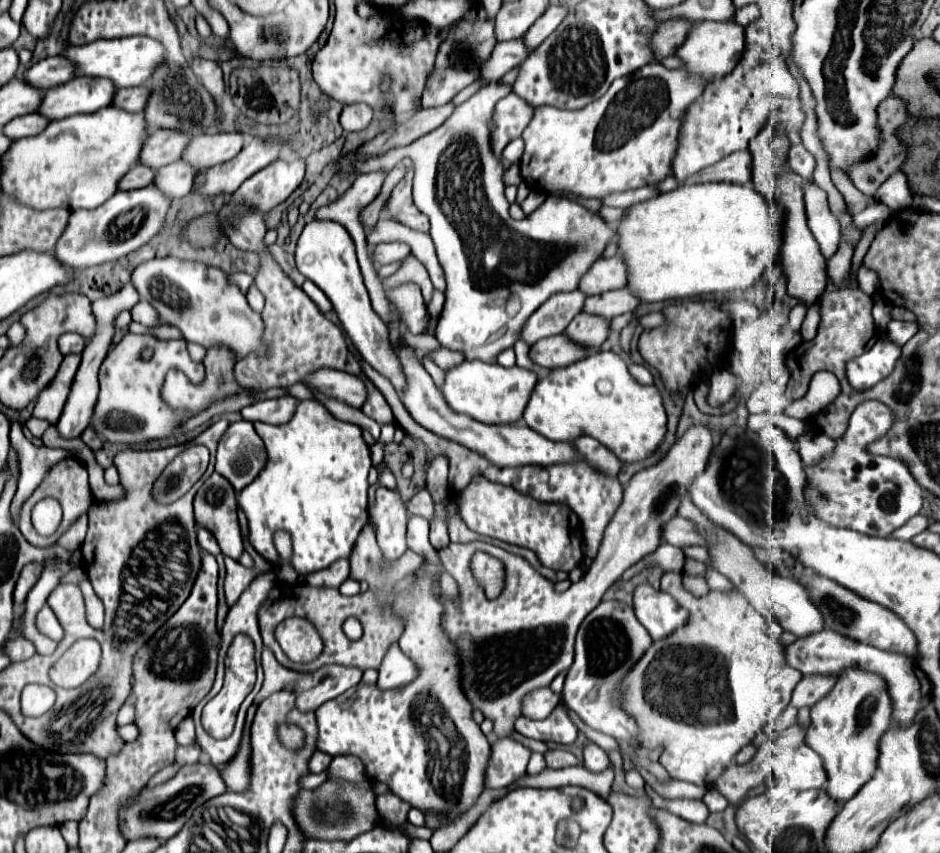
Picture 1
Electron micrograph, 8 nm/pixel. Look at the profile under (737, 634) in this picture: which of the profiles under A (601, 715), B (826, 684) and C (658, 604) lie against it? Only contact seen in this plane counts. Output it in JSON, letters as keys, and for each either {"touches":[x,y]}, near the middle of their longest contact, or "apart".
{"A":{"touches":[620,700]},"B":{"touches":[793,690]},"C":{"touches":[678,605]}}

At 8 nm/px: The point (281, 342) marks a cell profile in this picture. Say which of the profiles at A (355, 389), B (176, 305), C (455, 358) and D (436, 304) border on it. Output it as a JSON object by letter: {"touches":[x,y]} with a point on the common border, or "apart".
{"A":{"touches":[332,369]},"B":{"touches":[263,330]},"C":"apart","D":"apart"}

